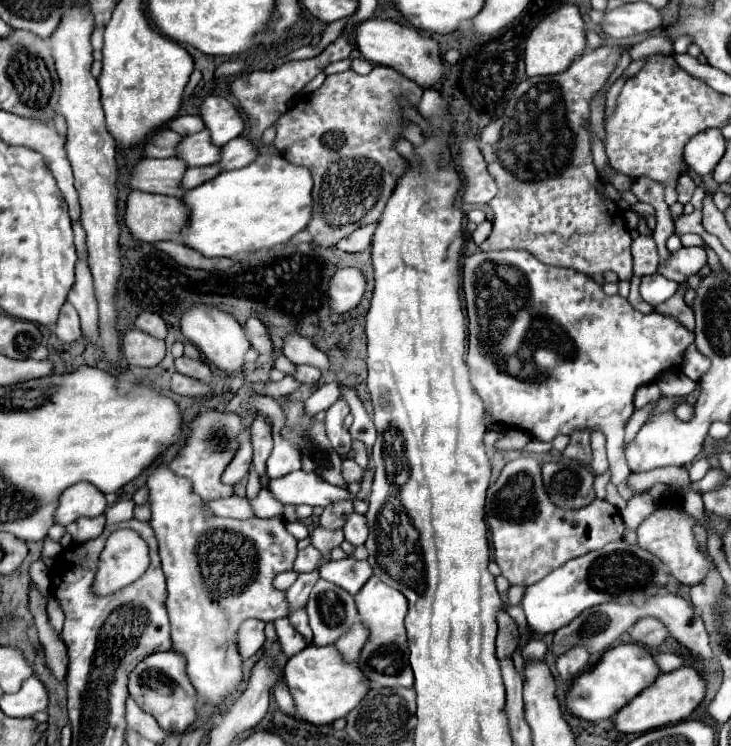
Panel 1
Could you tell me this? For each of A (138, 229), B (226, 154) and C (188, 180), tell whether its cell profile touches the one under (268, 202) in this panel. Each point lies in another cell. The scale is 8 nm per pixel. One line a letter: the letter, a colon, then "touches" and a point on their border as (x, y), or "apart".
A: touches (186, 217)
B: touches (243, 166)
C: touches (203, 183)

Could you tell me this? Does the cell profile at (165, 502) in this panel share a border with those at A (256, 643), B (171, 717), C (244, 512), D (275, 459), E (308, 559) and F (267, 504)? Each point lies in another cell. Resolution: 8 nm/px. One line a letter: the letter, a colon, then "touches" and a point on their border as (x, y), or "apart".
A: touches (237, 632)
B: touches (186, 673)
C: touches (233, 517)
D: apart
E: touches (295, 559)
F: touches (268, 518)

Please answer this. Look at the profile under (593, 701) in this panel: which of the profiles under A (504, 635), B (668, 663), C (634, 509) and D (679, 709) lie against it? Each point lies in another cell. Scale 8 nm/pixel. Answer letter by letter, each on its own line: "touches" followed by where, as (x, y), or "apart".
A: apart
B: touches (655, 662)
C: apart
D: touches (635, 695)

